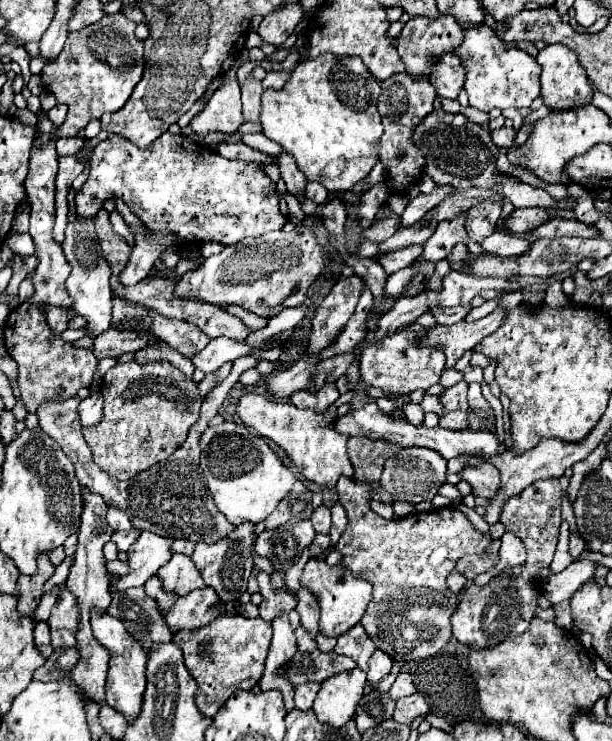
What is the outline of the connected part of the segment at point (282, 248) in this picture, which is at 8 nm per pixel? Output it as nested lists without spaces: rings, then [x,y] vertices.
[[[298,224],[292,232],[284,232],[284,230],[268,232],[260,238],[244,238],[236,244],[224,246],[220,254],[206,258],[196,270],[190,270],[182,278],[178,278],[174,286],[174,296],[180,300],[204,300],[208,304],[216,304],[222,310],[226,310],[226,306],[240,306],[246,312],[252,312],[260,318],[272,318],[280,314],[284,308],[302,306],[308,296],[306,292],[310,284],[316,280],[316,276],[328,262],[330,260],[322,250],[312,228]]]

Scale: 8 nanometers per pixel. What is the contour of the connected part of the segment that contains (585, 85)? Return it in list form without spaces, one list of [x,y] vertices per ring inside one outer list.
[[[548,44],[536,56],[536,60],[542,66],[542,100],[544,100],[544,106],[548,106],[550,110],[568,110],[572,106],[588,106],[592,102],[594,90],[588,82],[584,68],[578,62],[578,56],[570,48],[566,48],[564,44]]]

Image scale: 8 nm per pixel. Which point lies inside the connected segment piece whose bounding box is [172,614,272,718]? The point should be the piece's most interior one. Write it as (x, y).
(234, 660)

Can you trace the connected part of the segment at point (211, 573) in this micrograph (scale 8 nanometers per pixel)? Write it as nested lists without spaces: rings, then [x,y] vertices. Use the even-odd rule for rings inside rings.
[[[242,524],[236,528],[234,534],[230,534],[228,538],[216,542],[216,544],[206,544],[206,542],[196,544],[196,550],[192,554],[192,562],[198,568],[198,572],[202,574],[206,586],[212,588],[222,602],[236,602],[246,592],[248,576],[254,566],[254,560],[250,556],[250,546],[254,542],[252,530],[254,530],[252,524]]]

